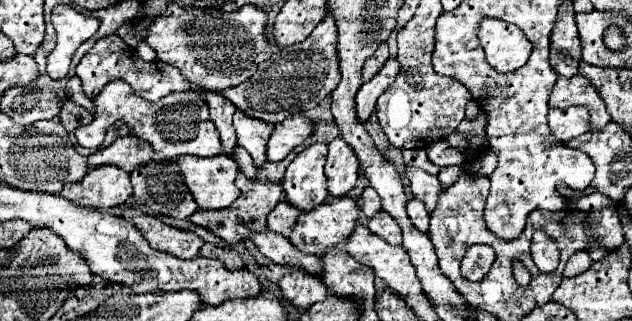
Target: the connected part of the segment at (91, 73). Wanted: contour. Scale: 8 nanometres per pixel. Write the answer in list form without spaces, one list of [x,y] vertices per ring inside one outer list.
[[[116,34],[106,36],[106,38],[100,38],[94,44],[94,48],[80,60],[80,64],[76,68],[76,76],[82,80],[82,88],[84,88],[84,94],[88,98],[94,98],[102,90],[104,84],[108,84],[110,80],[116,80],[116,78],[126,80],[132,86],[132,90],[140,98],[144,98],[148,102],[156,102],[156,100],[160,100],[162,96],[166,96],[168,92],[174,92],[174,90],[180,90],[180,92],[182,90],[200,90],[194,84],[190,84],[174,66],[164,64],[160,60],[144,62],[136,54],[136,50],[130,48],[130,46],[126,46]]]

